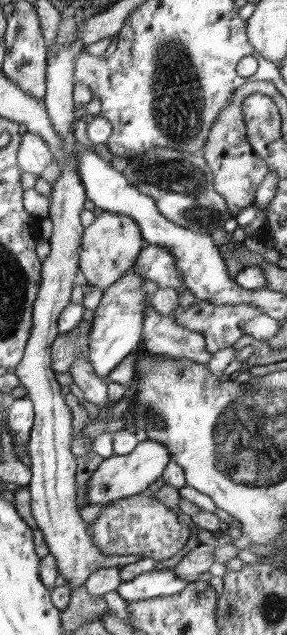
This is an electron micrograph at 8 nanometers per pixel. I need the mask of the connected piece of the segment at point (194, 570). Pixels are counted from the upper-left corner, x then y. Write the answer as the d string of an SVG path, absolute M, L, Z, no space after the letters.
M198 544L185 557L176 564L173 571L176 576L180 576L186 582L198 581L198 577L203 572L210 570L214 559L216 544Z

